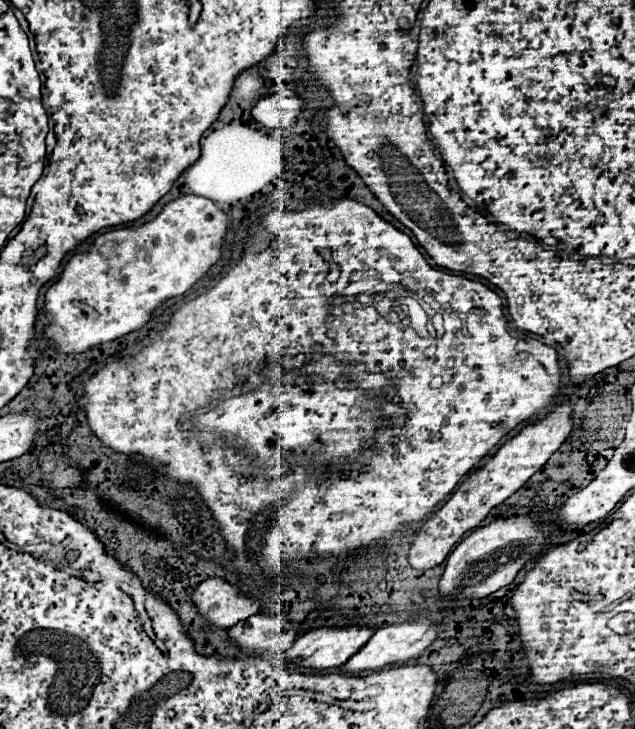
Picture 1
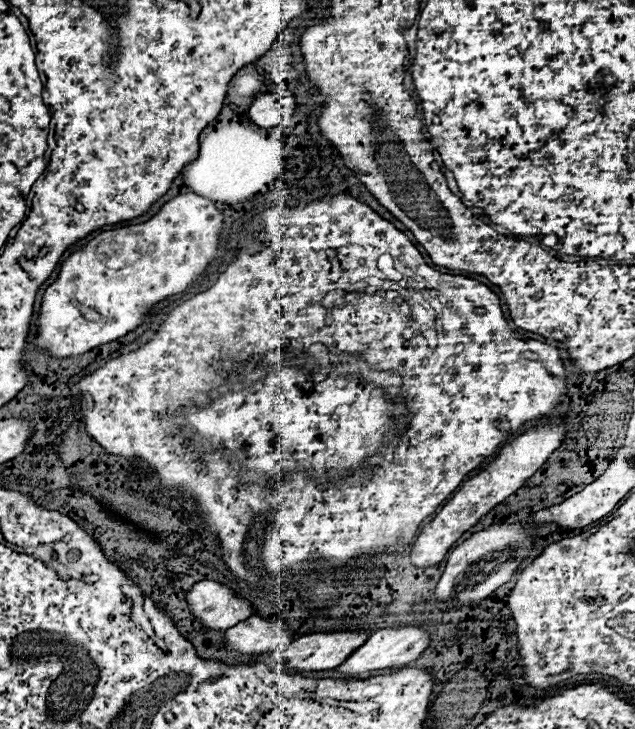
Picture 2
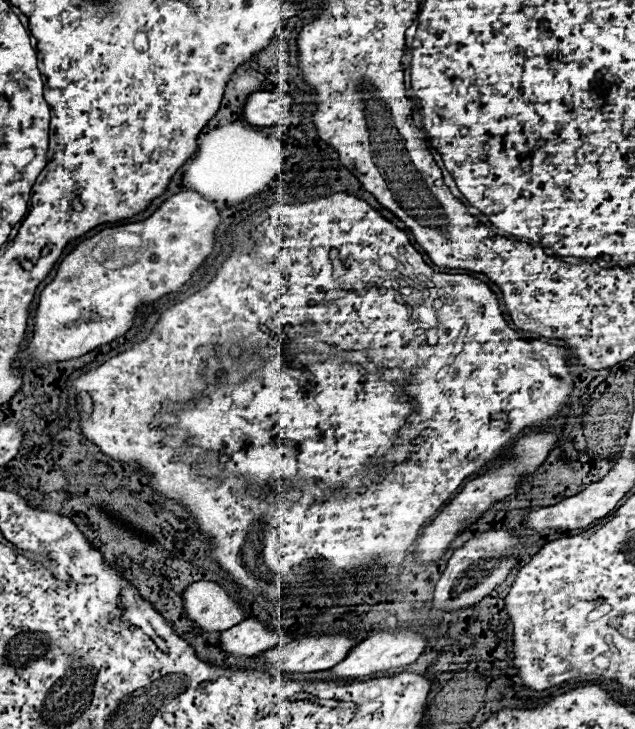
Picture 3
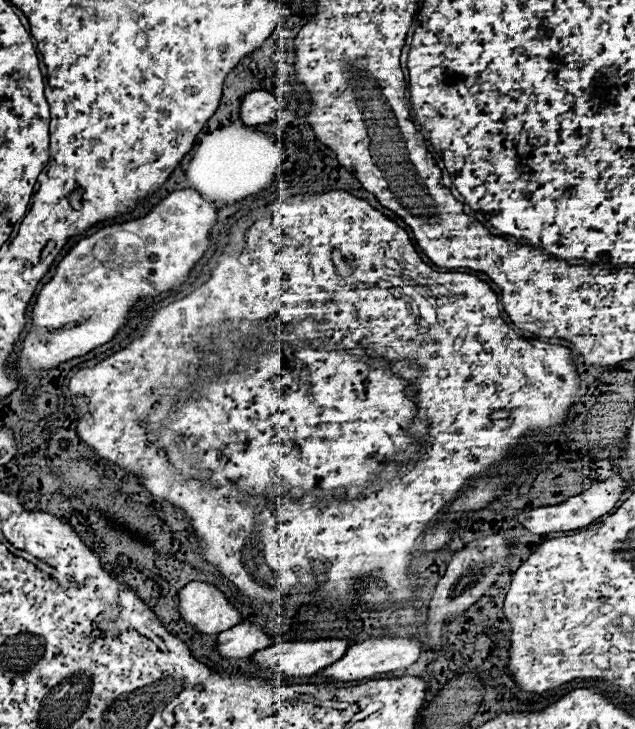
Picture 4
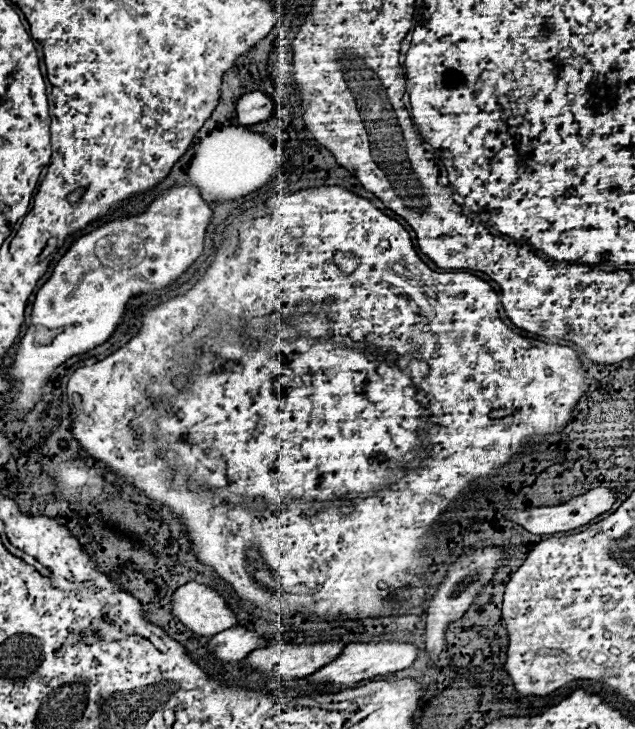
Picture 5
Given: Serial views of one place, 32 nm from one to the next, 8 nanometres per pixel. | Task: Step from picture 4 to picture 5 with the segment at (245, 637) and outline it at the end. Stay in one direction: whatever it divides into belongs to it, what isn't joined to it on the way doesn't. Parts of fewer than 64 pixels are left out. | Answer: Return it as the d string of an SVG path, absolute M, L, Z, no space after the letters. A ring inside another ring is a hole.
M234 626L214 634L208 642L208 652L220 662L238 662L260 646L264 646L260 636L244 626Z

